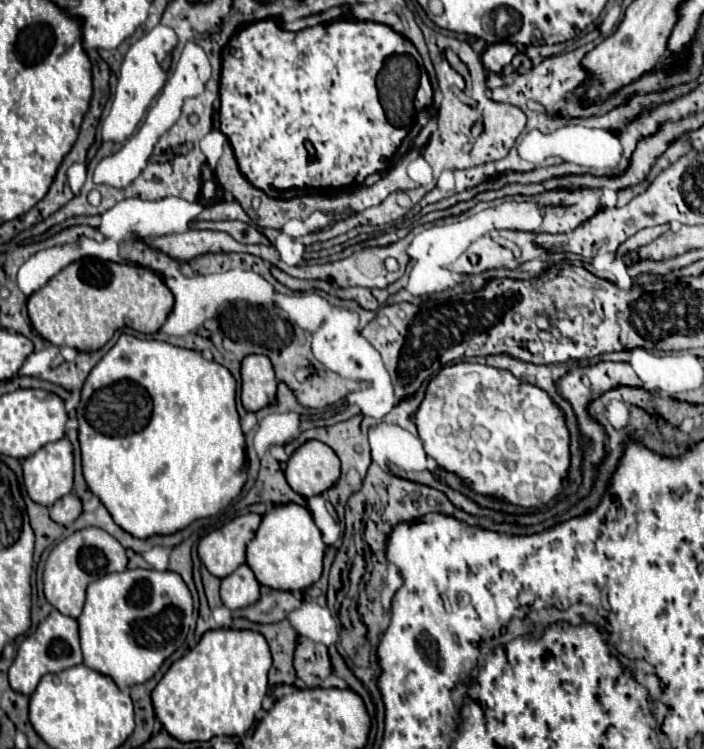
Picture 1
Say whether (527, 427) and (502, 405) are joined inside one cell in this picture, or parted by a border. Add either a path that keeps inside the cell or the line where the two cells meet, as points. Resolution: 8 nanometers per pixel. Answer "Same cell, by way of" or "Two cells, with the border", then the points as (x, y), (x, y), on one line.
Same cell, by way of (515, 418)

